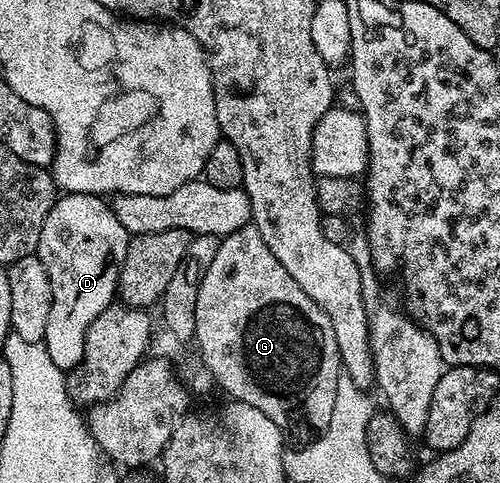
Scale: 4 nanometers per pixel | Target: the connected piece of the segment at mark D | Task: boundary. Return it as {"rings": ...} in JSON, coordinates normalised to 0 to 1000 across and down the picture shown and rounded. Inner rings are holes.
{"rings":[[[132,400],[116,406],[94,437],[70,528],[94,553],[94,578],[102,578],[102,654],[86,712],[110,760],[136,768],[166,743],[182,669],[234,615],[234,580],[260,489],[226,443],[220,418],[190,400]]]}

